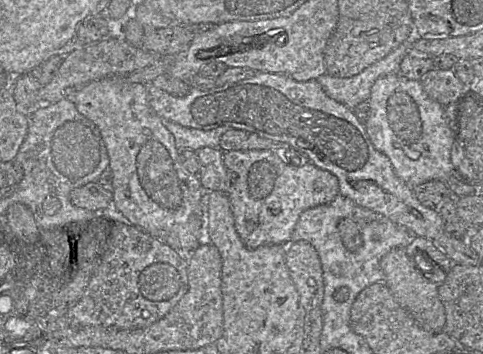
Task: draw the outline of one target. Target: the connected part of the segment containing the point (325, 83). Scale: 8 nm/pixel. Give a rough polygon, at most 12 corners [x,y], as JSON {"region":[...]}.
{"region":[[413,30],[387,56],[355,76],[316,80],[353,110],[368,101],[379,77],[399,73],[417,38]]}

